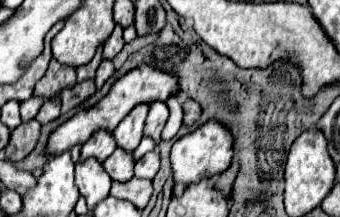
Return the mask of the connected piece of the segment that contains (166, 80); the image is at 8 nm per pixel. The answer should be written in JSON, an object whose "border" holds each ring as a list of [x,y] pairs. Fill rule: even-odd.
{"border":[[[137,66],[135,70],[131,70],[129,74],[125,74],[123,78],[119,78],[111,92],[99,100],[91,110],[81,110],[77,112],[71,120],[67,120],[65,124],[61,124],[51,136],[49,136],[49,144],[47,150],[51,156],[63,154],[65,150],[73,148],[75,144],[83,144],[91,138],[93,132],[99,132],[99,128],[103,128],[105,132],[113,132],[117,128],[117,124],[137,106],[137,104],[151,104],[155,100],[167,100],[171,96],[179,94],[179,76],[175,76],[175,72],[163,72],[159,68],[151,68],[151,66]]]}

